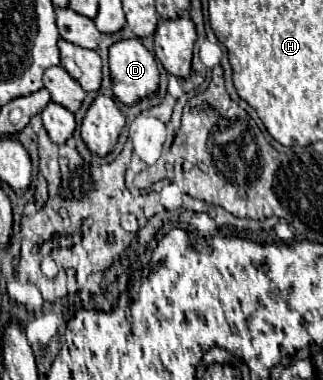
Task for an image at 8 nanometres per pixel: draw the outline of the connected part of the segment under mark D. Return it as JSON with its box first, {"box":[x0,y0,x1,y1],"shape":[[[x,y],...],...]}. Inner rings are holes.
{"box":[110,37,158,105],"shape":[[[136,37],[110,47],[110,73],[112,91],[124,105],[134,105],[158,89],[156,59]]]}

